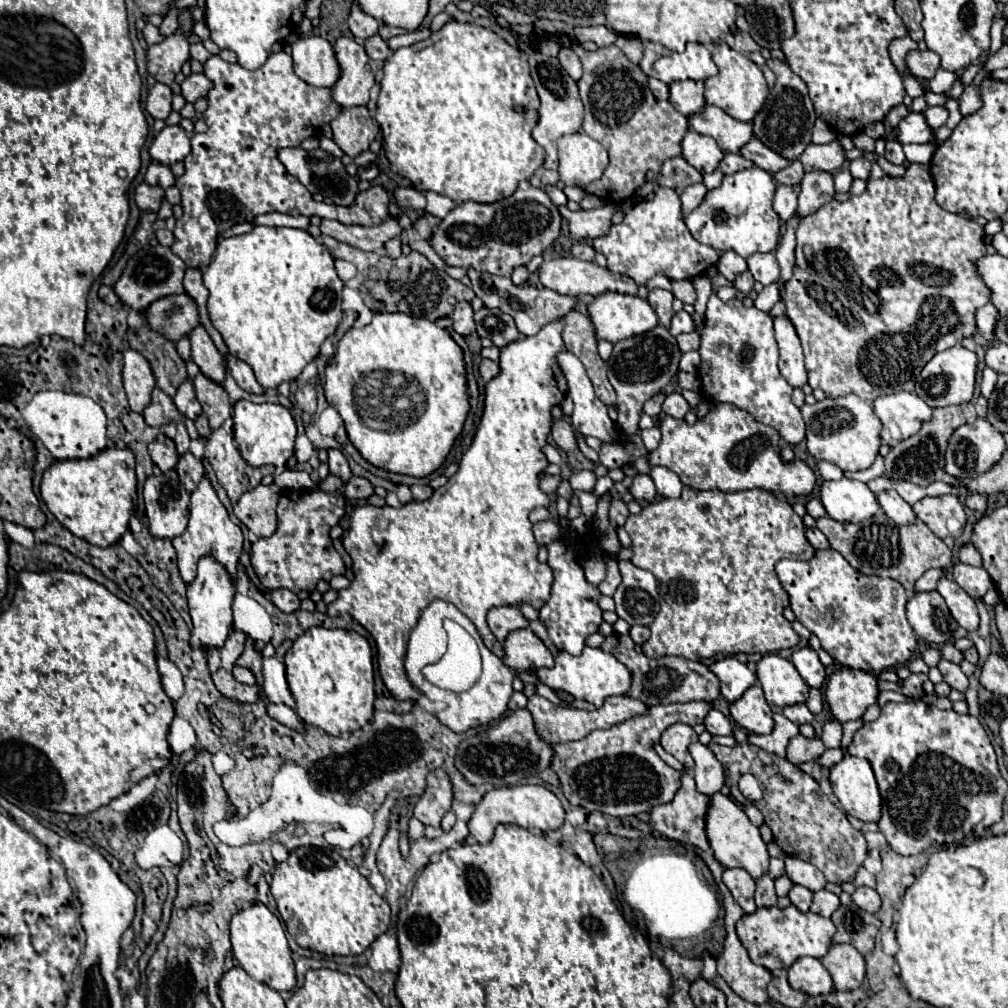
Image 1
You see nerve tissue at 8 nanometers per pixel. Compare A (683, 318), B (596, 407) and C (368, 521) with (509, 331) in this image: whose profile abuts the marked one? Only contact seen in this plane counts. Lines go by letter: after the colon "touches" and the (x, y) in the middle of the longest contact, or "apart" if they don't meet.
A: apart
B: apart
C: touches (510, 342)

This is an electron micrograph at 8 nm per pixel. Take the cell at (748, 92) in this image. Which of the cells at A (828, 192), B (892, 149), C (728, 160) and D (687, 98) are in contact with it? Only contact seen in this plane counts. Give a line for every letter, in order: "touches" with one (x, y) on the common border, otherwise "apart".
A: apart
B: apart
C: apart
D: touches (703, 92)

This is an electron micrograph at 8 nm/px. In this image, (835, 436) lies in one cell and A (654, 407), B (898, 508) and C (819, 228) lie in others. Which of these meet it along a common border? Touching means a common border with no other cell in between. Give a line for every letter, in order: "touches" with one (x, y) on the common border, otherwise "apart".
A: apart
B: apart
C: touches (850, 394)

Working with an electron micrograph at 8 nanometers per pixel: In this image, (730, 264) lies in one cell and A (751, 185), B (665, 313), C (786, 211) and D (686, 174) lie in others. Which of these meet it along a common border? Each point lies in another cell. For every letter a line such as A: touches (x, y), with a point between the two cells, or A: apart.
A: touches (735, 252)
B: apart
C: apart
D: apart

